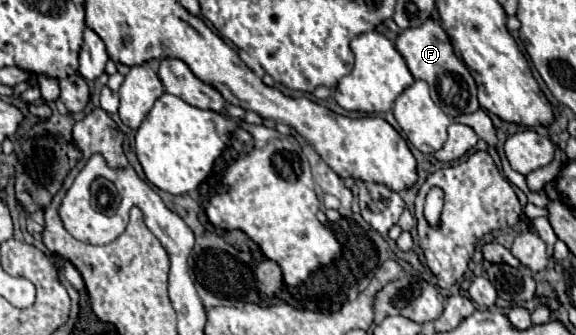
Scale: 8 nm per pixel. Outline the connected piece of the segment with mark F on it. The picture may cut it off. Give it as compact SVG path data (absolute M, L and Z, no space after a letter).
M428 19L422 27L416 29L406 29L398 35L396 39L396 49L404 57L410 73L414 79L422 79L430 85L430 97L432 101L448 115L448 117L458 117L458 115L468 115L480 109L480 103L476 99L476 83L466 69L466 65L454 55L452 43L444 29L440 27L438 21Z

